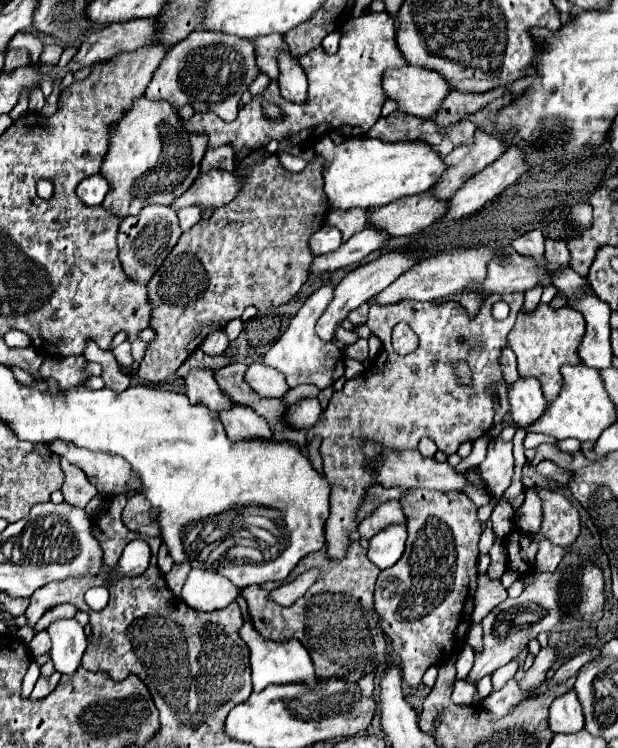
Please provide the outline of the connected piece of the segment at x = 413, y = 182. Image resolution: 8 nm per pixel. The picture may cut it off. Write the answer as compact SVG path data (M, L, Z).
M322 136L314 144L314 152L318 156L322 156L322 160L324 160L324 172L322 172L324 174L324 194L326 194L326 200L330 204L330 210L380 208L380 206L390 204L398 198L428 192L438 182L442 172L446 170L440 154L434 148L430 148L428 144L422 144L422 140L388 144L382 140L368 138L368 136L358 136L358 138L346 138L342 144L332 144L330 136Z

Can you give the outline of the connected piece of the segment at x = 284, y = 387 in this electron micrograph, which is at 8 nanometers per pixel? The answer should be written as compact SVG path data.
M264 364L248 366L246 382L264 398L282 398L290 390L284 376L274 368L266 368Z

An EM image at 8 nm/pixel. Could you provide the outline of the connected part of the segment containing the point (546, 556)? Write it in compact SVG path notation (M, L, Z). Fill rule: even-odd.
M542 540L536 554L536 572L554 572L568 552L568 548L564 548L562 552L554 552L554 546L548 540Z

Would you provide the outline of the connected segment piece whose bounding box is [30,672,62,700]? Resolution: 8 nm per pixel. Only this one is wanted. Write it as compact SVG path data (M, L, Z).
M54 672L52 676L48 676L48 678L38 678L38 682L36 682L36 688L34 688L34 692L32 692L32 700L40 700L40 698L46 698L48 694L52 694L54 690L56 690L56 686L58 686L58 682L60 682L60 674L58 672Z

